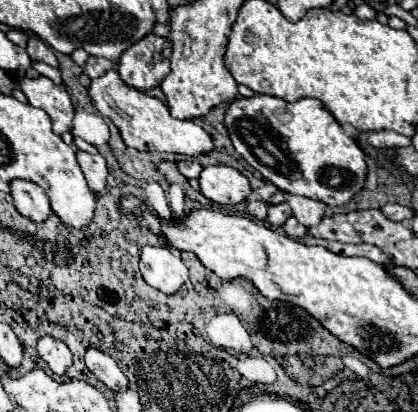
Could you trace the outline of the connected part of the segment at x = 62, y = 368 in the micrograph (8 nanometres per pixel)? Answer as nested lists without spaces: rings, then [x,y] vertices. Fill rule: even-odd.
[[[43,335],[39,339],[37,351],[47,361],[47,365],[51,367],[51,371],[55,375],[65,375],[65,371],[71,367],[73,357],[71,357],[69,347],[63,341],[59,341],[59,339],[51,337],[51,335]]]

